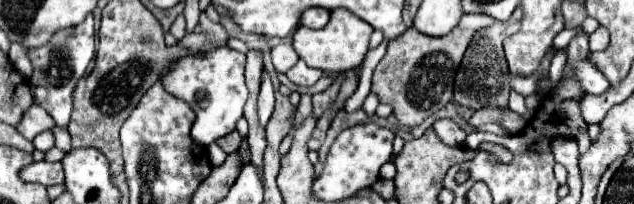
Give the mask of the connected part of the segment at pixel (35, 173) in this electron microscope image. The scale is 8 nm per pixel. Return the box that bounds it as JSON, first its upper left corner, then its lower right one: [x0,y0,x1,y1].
[20,162,64,186]

